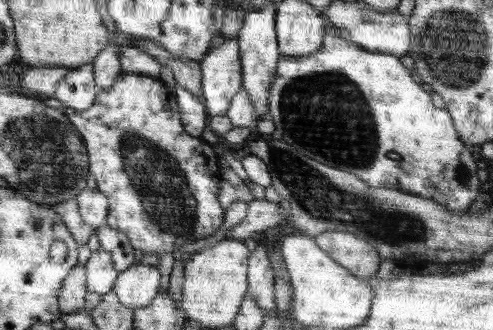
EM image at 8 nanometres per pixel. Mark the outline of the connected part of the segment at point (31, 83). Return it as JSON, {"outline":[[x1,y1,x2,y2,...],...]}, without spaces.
{"outline":[[52,66,35,67,29,69,21,75,21,87,23,91,35,91,35,93,43,93,47,96,55,96,59,83,61,83,73,70]]}

